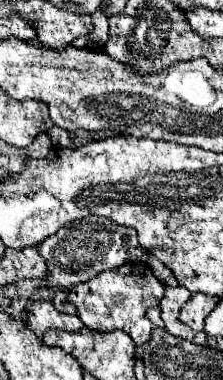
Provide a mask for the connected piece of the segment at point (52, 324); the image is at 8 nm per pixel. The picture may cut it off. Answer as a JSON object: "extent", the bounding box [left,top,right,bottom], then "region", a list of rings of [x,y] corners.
{"extent":[25,301,83,339],"region":[[[35,301],[27,309],[25,327],[31,329],[39,339],[49,329],[65,329],[65,331],[79,331],[83,327],[83,321],[77,315],[59,313],[51,301]]]}

